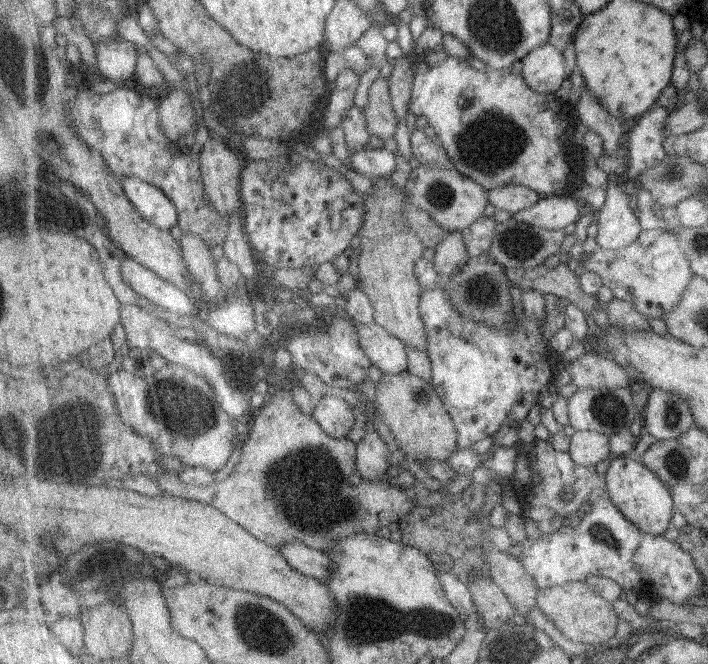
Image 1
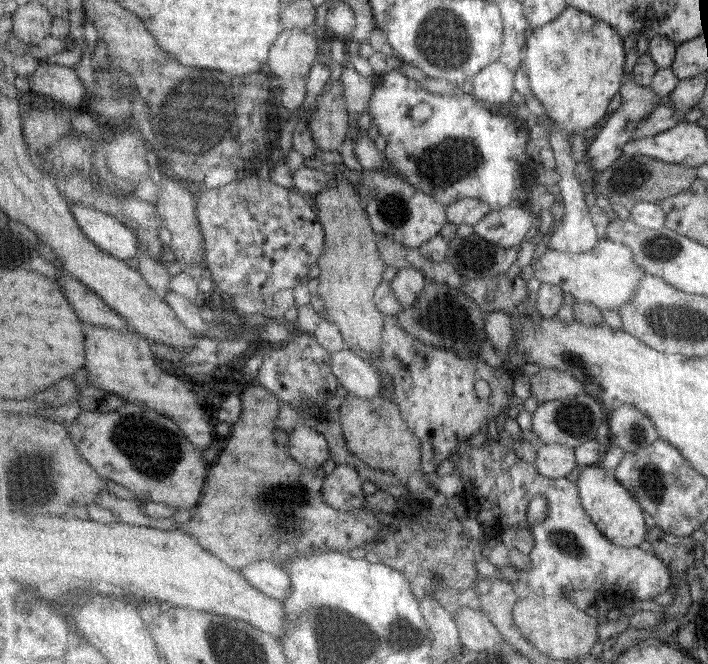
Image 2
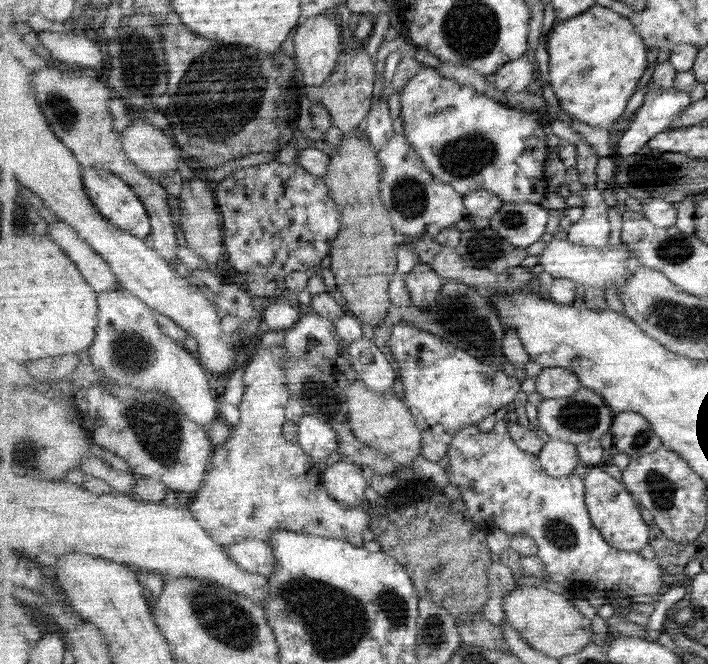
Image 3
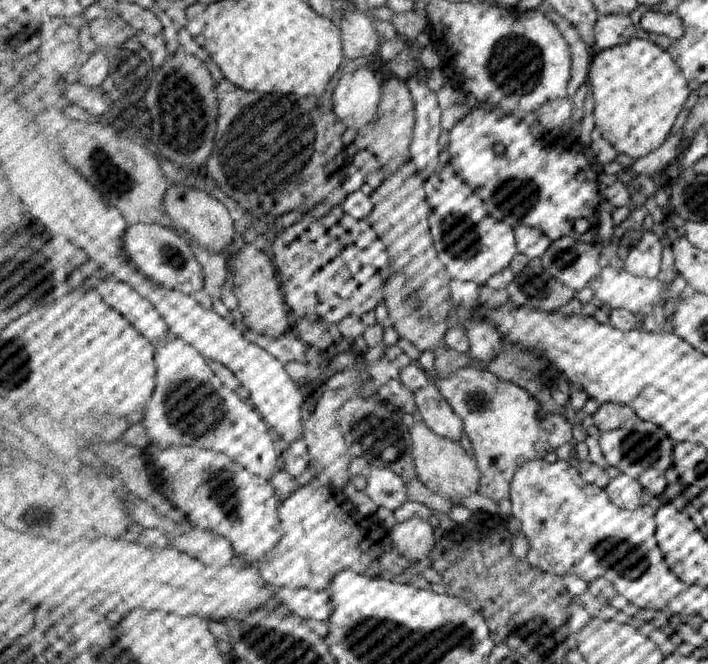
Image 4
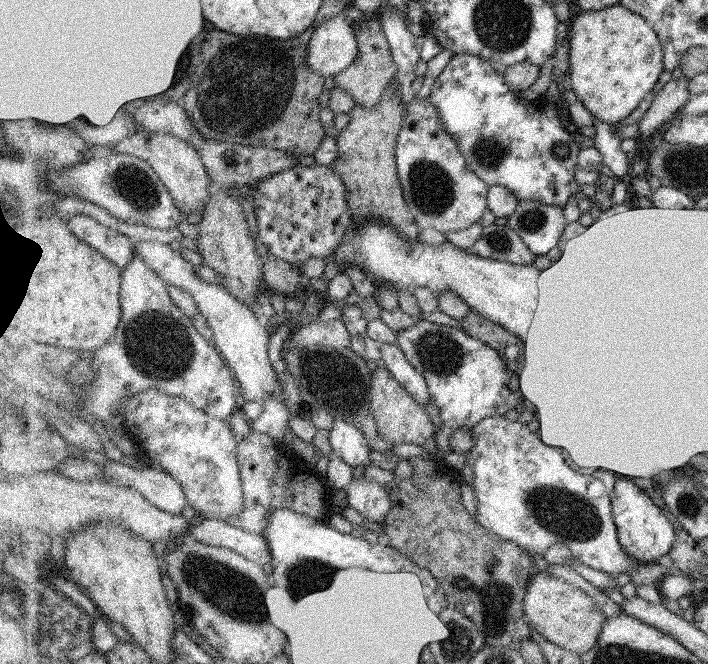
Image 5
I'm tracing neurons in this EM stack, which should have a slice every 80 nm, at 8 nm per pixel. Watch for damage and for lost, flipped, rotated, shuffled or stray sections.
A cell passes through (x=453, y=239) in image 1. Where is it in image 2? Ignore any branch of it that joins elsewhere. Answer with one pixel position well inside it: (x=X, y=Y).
(x=410, y=284)

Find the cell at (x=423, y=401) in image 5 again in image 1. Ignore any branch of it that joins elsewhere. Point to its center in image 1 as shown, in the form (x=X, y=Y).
(x=390, y=354)

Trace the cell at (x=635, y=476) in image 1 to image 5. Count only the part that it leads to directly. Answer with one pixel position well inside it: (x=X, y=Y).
(x=646, y=532)

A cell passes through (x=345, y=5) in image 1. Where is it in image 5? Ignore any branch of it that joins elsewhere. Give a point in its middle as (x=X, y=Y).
(x=335, y=46)

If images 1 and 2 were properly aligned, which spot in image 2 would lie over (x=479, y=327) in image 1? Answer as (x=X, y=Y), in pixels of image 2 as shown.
(x=444, y=343)

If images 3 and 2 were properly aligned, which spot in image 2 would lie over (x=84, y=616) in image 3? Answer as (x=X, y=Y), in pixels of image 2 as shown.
(x=87, y=644)

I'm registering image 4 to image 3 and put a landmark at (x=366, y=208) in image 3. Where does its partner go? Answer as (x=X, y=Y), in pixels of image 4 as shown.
(x=419, y=251)

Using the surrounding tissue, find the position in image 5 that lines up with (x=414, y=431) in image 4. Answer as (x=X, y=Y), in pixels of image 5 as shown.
(x=375, y=381)

